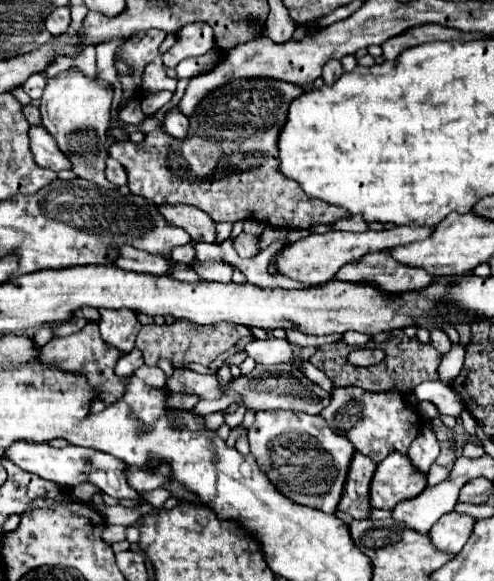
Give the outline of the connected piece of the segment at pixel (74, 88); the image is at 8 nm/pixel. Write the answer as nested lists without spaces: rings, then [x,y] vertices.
[[[69,68],[59,72],[47,82],[47,88],[41,98],[41,116],[47,132],[53,134],[57,146],[73,162],[73,172],[79,178],[105,186],[105,132],[111,120],[111,100],[113,86],[99,78],[87,78],[79,68]]]

